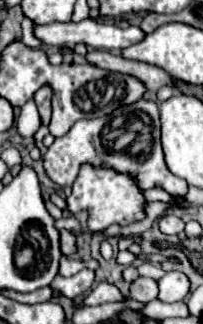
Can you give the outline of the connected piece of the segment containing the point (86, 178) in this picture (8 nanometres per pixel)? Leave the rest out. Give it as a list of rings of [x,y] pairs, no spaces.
[[[81,164],[81,170],[71,186],[71,196],[67,198],[67,210],[71,214],[79,210],[89,212],[89,232],[101,232],[111,224],[133,224],[145,218],[145,194],[139,188],[137,180],[131,174],[121,174],[113,168],[103,168],[103,166],[93,166],[93,164]]]

